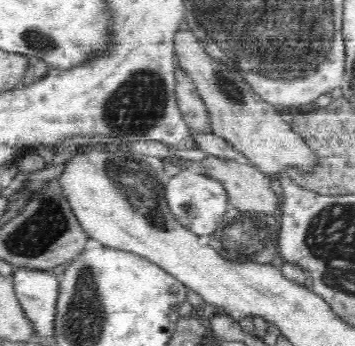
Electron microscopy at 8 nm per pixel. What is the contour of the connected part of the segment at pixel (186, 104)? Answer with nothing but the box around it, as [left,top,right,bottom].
[174,66,212,134]

